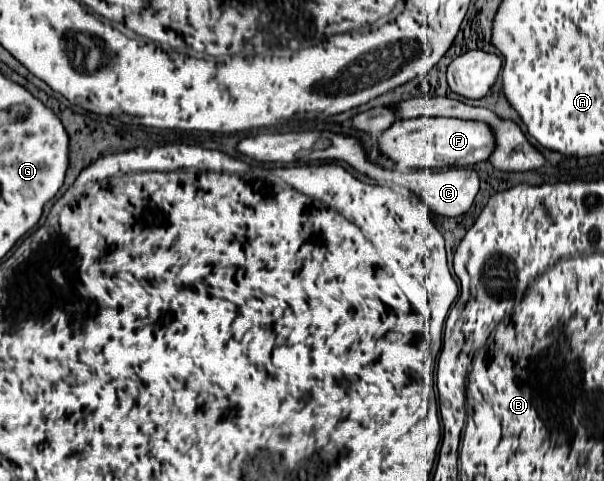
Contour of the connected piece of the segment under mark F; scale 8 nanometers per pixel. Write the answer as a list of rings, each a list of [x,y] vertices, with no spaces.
[[[416,117],[394,123],[378,137],[378,147],[388,155],[398,167],[470,167],[480,161],[486,161],[494,149],[496,139],[490,125],[484,121],[466,121],[452,117]]]

